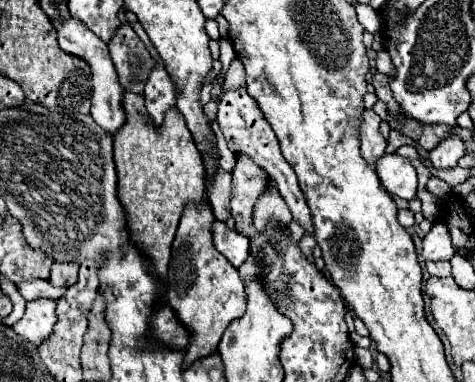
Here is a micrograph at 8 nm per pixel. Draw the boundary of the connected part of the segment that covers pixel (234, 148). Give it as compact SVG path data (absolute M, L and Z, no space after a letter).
M238 89L238 91L228 91L222 95L222 101L218 105L218 113L216 113L216 121L220 125L220 131L224 133L226 137L226 143L230 147L232 153L236 155L248 155L256 165L260 165L268 175L270 179L276 183L276 187L280 189L286 205L290 207L292 215L294 215L294 221L298 221L302 227L304 227L304 233L306 235L314 235L314 225L312 225L312 215L310 215L310 209L308 209L308 203L302 195L302 189L298 185L298 179L296 179L296 173L294 169L286 163L286 159L282 157L280 153L280 145L278 145L278 139L270 127L270 123L264 119L258 103L246 93L246 89Z

